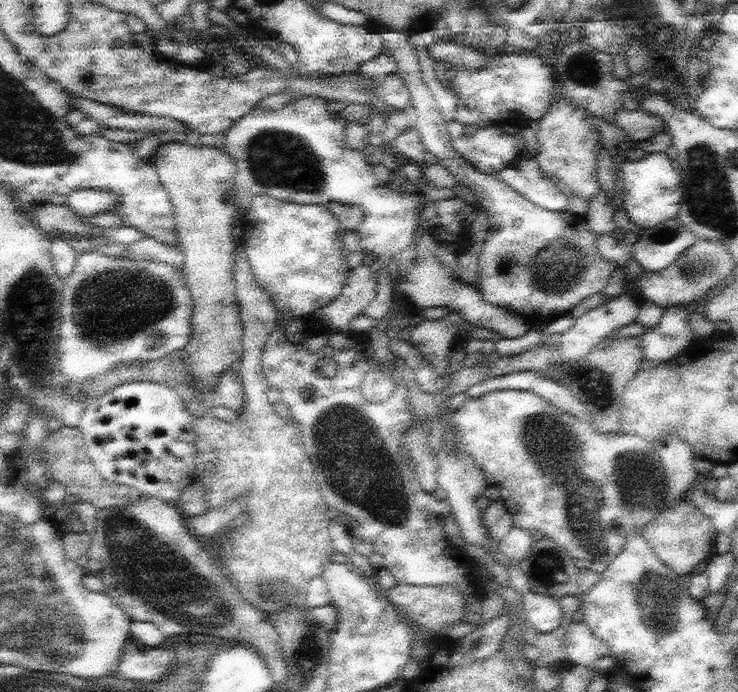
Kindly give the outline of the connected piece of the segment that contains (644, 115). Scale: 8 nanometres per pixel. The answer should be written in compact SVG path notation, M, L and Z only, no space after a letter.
M622 107L617 110L614 125L622 128L633 141L640 142L663 132L667 122L663 116L649 113L642 108L626 110Z

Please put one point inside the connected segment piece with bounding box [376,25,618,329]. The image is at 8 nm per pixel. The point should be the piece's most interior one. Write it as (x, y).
(539, 263)

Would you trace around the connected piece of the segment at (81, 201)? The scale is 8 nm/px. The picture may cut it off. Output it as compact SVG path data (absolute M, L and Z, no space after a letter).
M80 189L68 196L67 206L78 216L88 219L114 211L118 196L102 189Z

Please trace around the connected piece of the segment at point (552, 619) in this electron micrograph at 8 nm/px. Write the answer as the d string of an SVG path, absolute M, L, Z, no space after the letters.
M526 586L523 605L523 610L527 614L526 620L538 632L552 632L560 626L564 610L561 601L556 600L553 596L544 596L532 590L528 592L528 586Z

